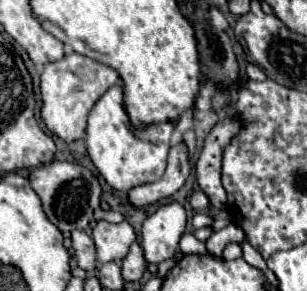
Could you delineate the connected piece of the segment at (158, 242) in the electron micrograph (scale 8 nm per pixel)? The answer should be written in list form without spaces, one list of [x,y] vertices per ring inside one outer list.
[[[179,201],[161,203],[143,223],[143,241],[147,263],[161,263],[177,253],[181,235],[185,233],[187,211]]]

